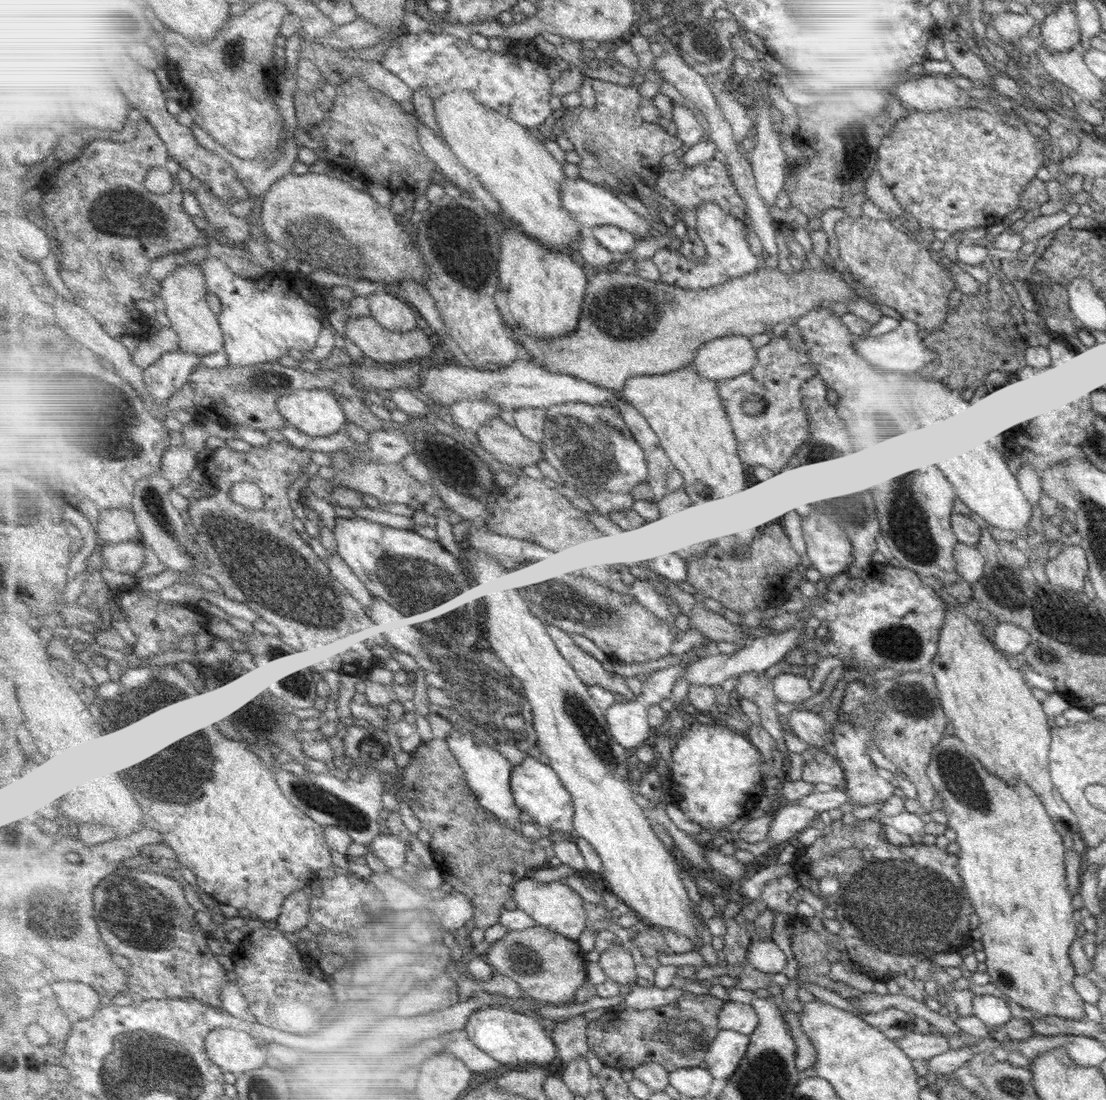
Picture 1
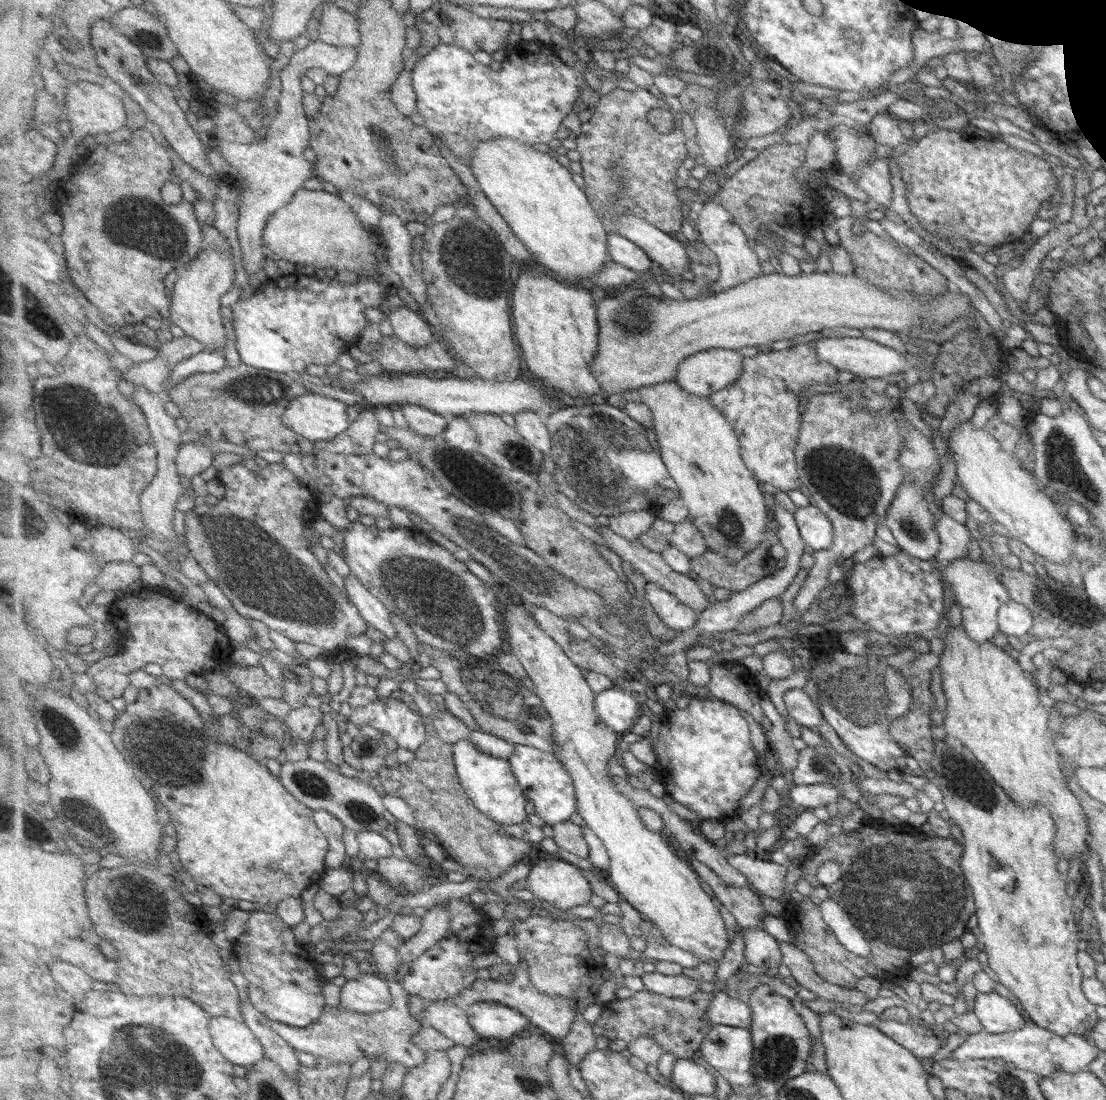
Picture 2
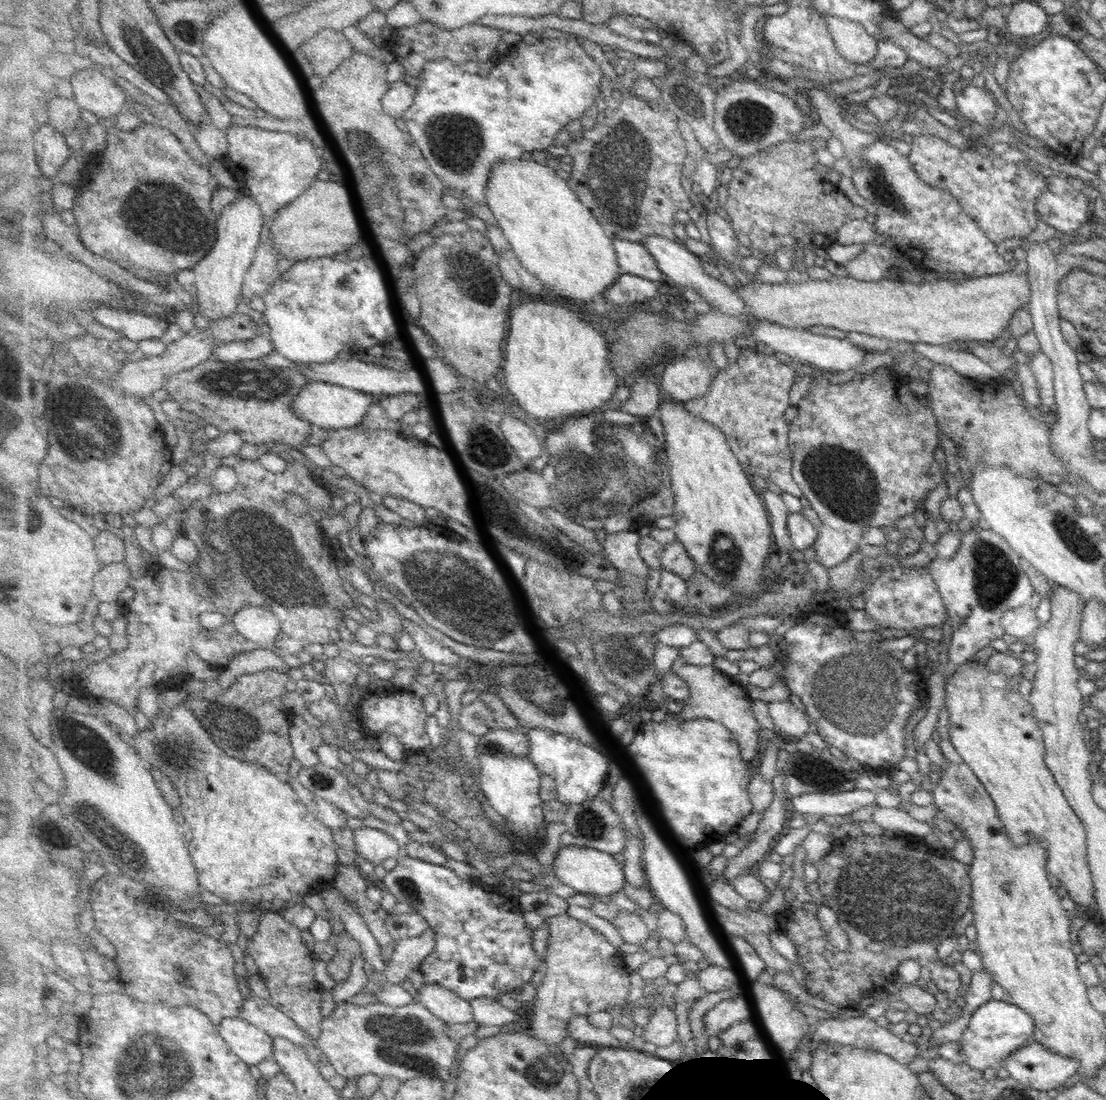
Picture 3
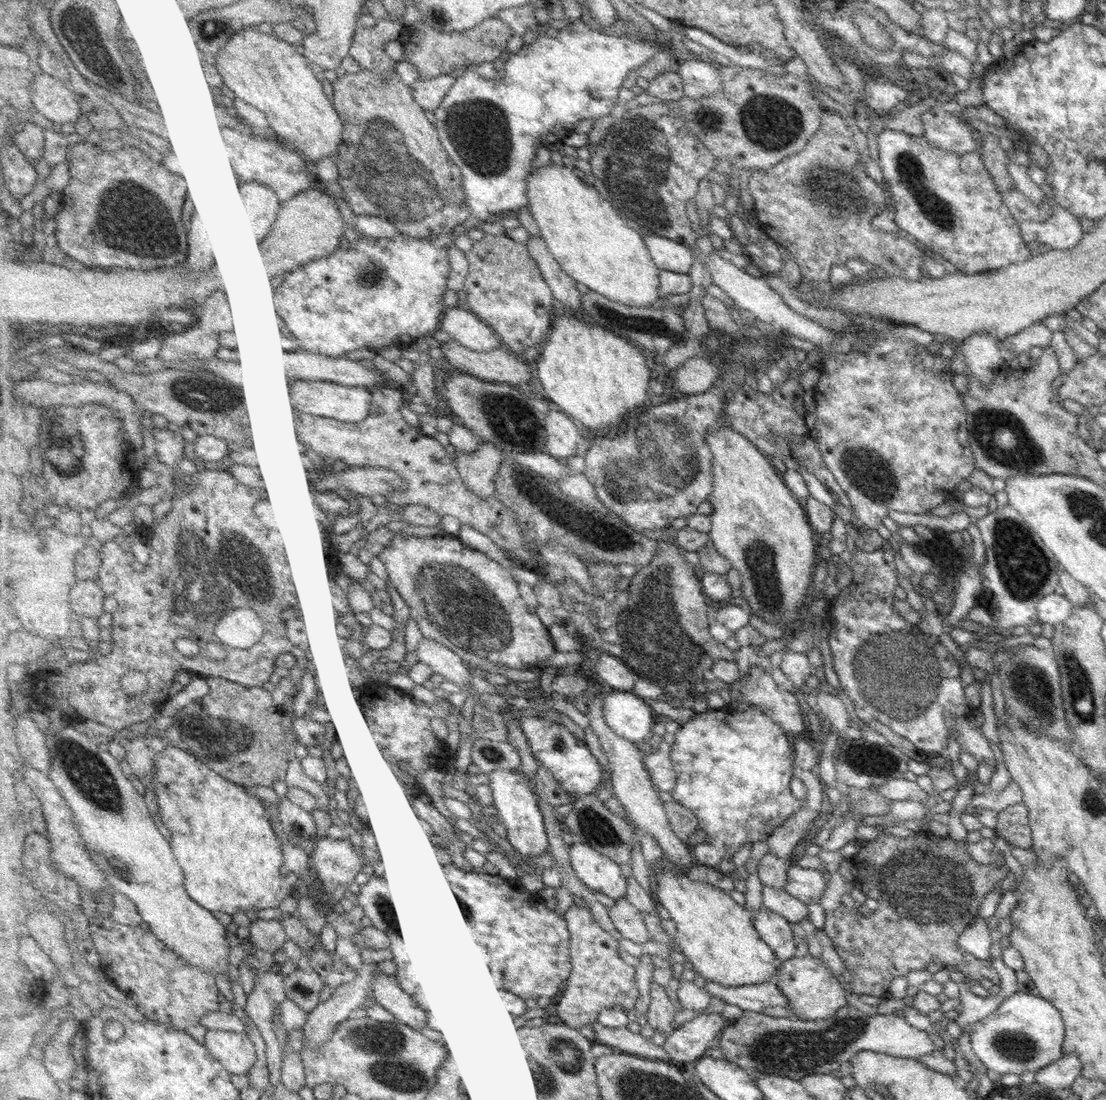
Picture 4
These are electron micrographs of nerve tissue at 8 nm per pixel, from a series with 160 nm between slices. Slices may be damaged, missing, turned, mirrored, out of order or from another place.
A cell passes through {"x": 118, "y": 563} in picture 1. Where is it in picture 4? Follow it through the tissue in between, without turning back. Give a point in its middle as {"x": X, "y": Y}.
{"x": 88, "y": 598}

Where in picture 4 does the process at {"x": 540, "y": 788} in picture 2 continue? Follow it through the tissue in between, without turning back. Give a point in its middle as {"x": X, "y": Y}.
{"x": 571, "y": 762}

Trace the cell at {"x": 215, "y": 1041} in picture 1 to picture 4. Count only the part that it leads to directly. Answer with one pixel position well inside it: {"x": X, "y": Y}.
{"x": 235, "y": 1053}

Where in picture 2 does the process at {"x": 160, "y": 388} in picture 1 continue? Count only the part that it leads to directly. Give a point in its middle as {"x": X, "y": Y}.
{"x": 207, "y": 362}

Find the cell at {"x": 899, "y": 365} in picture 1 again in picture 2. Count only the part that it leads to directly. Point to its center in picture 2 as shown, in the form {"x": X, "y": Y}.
{"x": 862, "y": 357}

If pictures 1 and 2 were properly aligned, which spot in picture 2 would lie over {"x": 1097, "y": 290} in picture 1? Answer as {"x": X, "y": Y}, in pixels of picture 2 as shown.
{"x": 1103, "y": 305}

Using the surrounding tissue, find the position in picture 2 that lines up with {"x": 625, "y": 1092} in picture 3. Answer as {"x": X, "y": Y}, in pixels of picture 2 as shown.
{"x": 614, "y": 1097}

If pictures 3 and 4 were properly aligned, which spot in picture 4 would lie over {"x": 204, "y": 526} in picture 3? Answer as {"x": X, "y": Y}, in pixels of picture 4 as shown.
{"x": 181, "y": 536}

